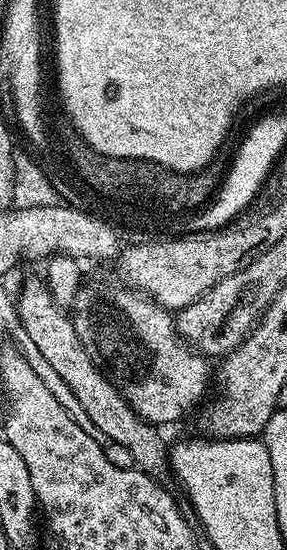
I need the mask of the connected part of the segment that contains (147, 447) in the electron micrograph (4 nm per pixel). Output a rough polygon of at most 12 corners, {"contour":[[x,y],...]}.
{"contour":[[42,276],[17,292],[21,327],[107,441],[166,474],[162,432],[93,363]]}

